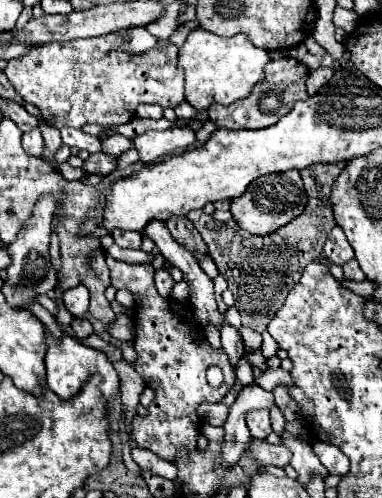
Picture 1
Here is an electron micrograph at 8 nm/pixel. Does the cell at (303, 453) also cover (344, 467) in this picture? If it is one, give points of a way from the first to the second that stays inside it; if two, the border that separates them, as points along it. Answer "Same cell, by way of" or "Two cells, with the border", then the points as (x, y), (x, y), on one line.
Two cells, with the border (312, 441), (312, 447), (318, 459), (320, 459), (320, 463), (322, 463), (329, 474)

